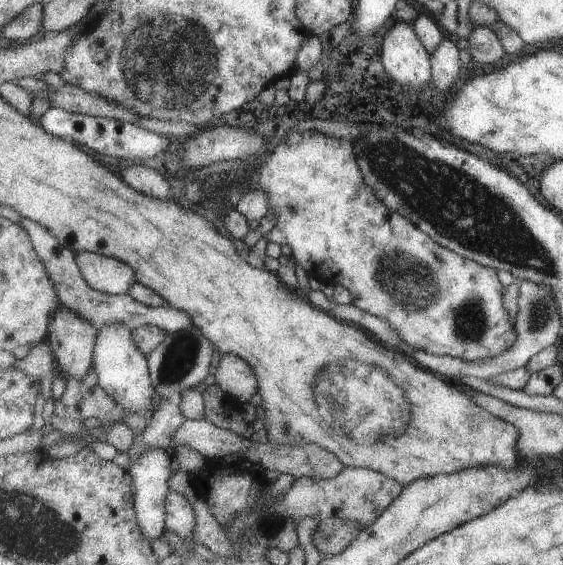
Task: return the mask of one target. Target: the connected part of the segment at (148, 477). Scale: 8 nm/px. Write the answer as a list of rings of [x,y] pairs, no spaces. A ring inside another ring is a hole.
[[[149,448],[143,452],[138,460],[130,467],[129,472],[133,478],[136,514],[144,534],[153,541],[165,535],[167,511],[166,499],[170,492],[169,480],[174,472],[171,470],[171,457],[165,448]]]

